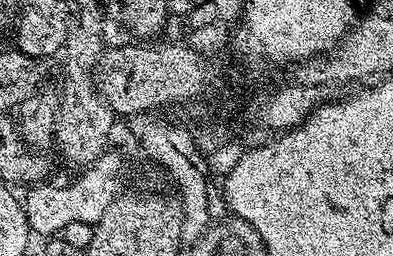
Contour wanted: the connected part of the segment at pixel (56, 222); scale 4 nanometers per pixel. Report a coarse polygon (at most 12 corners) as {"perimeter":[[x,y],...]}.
{"perimeter":[[105,152],[68,186],[24,192],[30,230],[43,239],[68,223],[96,225],[125,171]]}

